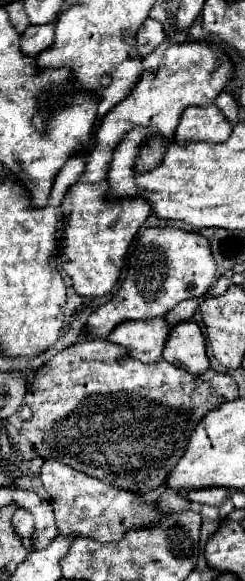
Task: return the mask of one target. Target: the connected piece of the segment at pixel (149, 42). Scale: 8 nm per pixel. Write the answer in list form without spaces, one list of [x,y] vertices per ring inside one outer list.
[[[146,18],[146,22],[140,26],[138,34],[136,34],[136,48],[138,48],[138,54],[144,58],[148,56],[150,52],[154,52],[162,42],[166,40],[166,32],[162,28],[160,22],[152,20],[152,18]]]

